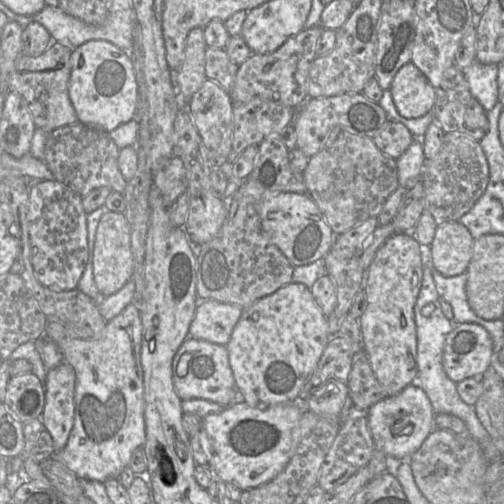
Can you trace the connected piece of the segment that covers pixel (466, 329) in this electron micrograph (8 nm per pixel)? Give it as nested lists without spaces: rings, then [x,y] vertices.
[[[475,323],[455,324],[447,335],[443,351],[443,368],[453,382],[480,378],[492,365],[494,353],[490,334]]]

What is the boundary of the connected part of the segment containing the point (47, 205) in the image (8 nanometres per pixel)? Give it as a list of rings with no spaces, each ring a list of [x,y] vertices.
[[[55,179],[30,181],[27,221],[31,263],[38,281],[53,290],[76,289],[87,264],[87,214],[82,198]]]

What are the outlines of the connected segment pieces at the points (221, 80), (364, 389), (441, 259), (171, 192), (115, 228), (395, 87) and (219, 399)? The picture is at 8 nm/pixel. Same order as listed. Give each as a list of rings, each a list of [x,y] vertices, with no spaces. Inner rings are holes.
[[[207,47],[205,50],[206,77],[229,93],[239,65],[233,62],[224,49]]]
[[[359,350],[353,357],[347,385],[353,405],[363,411],[389,397],[377,380],[364,350]]]
[[[459,221],[437,226],[430,246],[435,269],[444,277],[453,277],[467,271],[473,254],[474,238]]]
[[[173,156],[152,179],[153,185],[160,190],[166,207],[170,207],[187,189],[186,169],[177,156]]]
[[[108,211],[98,223],[93,252],[93,276],[100,294],[108,297],[118,292],[132,279],[133,271],[129,223],[124,213]]]
[[[411,62],[398,70],[389,90],[396,110],[404,118],[419,118],[434,108],[435,88]]]
[[[188,337],[180,346],[172,362],[172,379],[181,400],[204,399],[222,406],[232,405],[238,398],[238,389],[229,364],[226,346]],[[183,358],[187,367],[185,377],[177,375],[177,365]]]

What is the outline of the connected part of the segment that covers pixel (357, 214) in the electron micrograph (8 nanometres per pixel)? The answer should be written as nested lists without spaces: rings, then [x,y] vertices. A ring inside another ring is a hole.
[[[342,127],[333,128],[320,152],[309,158],[303,171],[307,194],[314,200],[334,235],[340,235],[371,217],[378,217],[388,197],[397,189],[396,160],[381,152],[372,138],[348,132]]]

